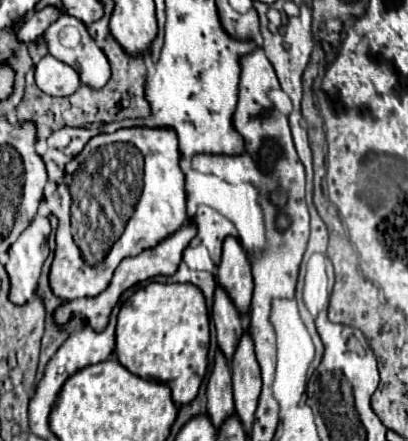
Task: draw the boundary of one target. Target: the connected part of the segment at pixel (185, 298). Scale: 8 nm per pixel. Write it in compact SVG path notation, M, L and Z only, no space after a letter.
M149 282L141 286L123 306L117 320L117 360L129 372L145 380L155 380L171 388L173 402L177 406L195 400L199 386L207 374L209 366L209 312L205 296L193 284L157 284Z

